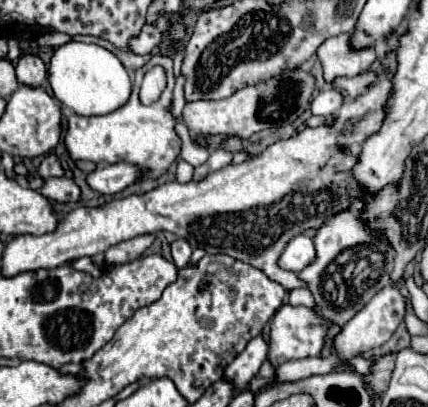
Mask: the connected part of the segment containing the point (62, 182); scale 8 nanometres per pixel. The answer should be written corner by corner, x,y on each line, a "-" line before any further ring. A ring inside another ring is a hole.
68,177
46,179
40,193
46,199
58,201
58,203
70,203
70,201
78,201
80,199
80,187
72,179
68,179

